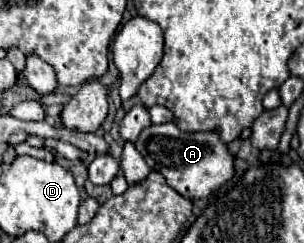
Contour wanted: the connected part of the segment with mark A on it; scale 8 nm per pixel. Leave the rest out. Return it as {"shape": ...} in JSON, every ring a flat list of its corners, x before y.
{"shape":[[167,122,161,126,143,128,133,144,143,154,147,166,163,174,167,184,189,200,209,196,233,176,233,156,227,152,227,144,219,140,217,132,187,134,181,132,173,122]]}

